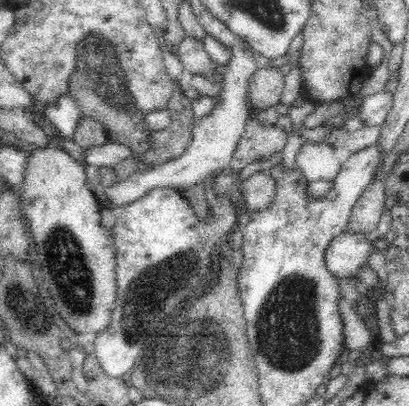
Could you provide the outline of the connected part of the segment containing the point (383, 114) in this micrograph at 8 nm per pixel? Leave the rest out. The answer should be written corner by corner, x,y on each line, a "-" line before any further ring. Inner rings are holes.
383,88
383,90
372,96
365,96
361,100
360,106
357,108
357,118
363,122
363,126
379,126
381,127
393,105
392,89

